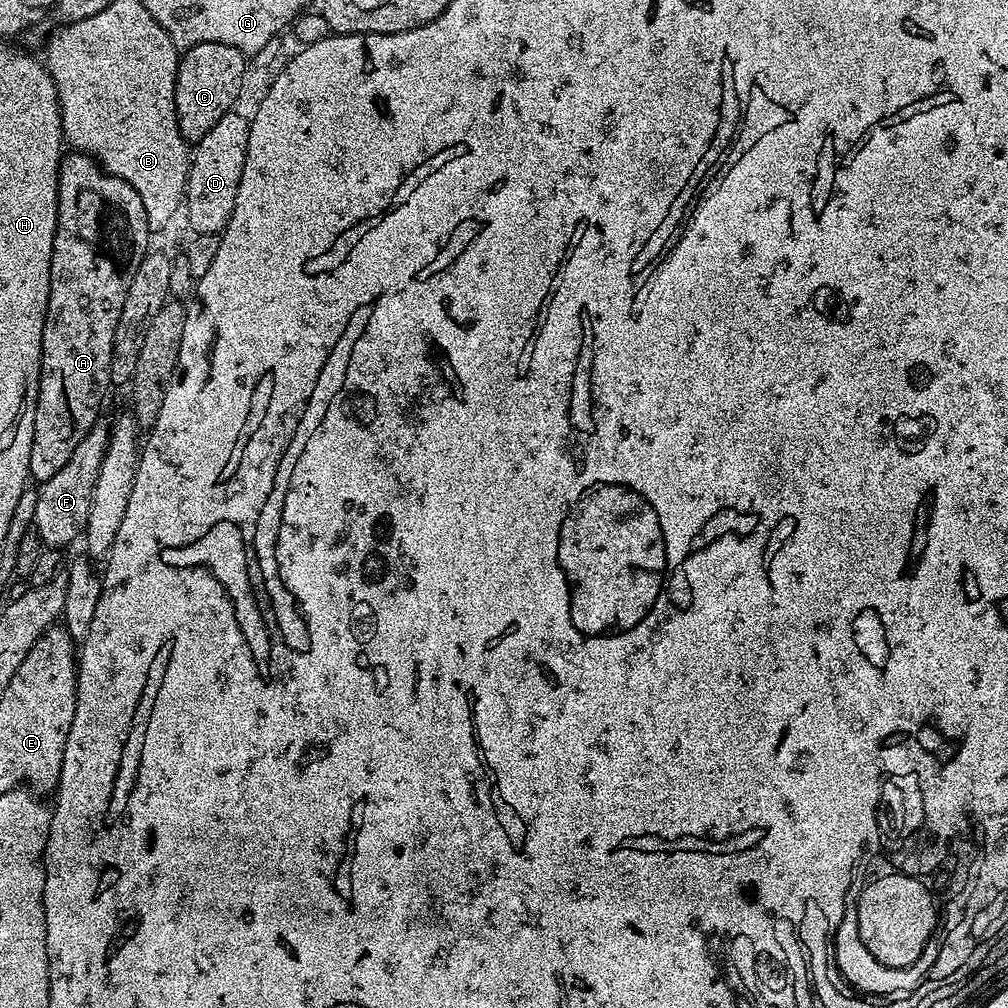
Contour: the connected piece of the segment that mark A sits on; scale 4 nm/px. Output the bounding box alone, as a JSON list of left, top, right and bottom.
[28,150,150,482]

